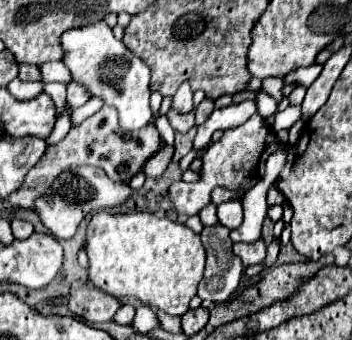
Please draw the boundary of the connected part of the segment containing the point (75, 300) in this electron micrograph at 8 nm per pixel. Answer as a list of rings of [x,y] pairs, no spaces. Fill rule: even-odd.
[[[74,281],[70,287],[70,297],[68,297],[68,309],[86,319],[88,323],[104,323],[112,321],[116,309],[120,307],[120,299],[110,297],[108,293],[92,287],[90,283]]]

